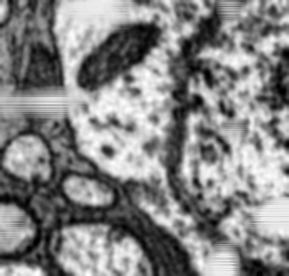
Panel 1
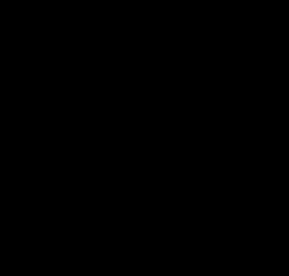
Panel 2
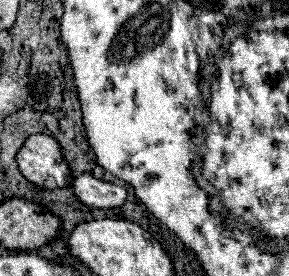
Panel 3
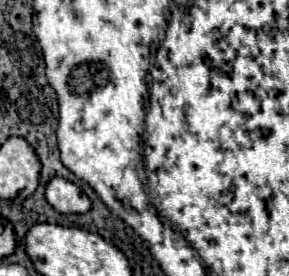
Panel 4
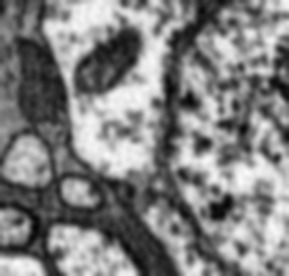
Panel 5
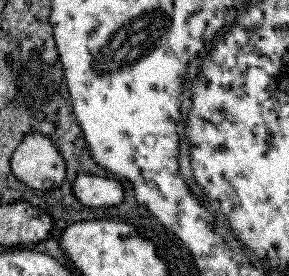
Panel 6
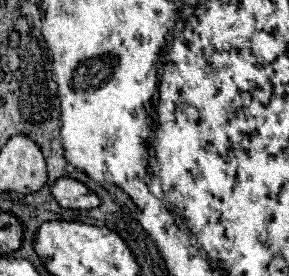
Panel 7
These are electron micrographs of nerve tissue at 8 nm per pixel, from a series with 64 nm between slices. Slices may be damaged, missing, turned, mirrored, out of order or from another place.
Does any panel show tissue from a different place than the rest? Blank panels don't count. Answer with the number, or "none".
none

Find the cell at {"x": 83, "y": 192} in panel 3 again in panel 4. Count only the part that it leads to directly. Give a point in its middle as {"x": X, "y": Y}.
{"x": 65, "y": 196}

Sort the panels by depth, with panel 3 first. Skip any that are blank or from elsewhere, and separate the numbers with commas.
3, 6, 1, 5, 7, 4

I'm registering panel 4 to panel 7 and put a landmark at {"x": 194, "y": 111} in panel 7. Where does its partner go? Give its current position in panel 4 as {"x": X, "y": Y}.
{"x": 191, "y": 115}

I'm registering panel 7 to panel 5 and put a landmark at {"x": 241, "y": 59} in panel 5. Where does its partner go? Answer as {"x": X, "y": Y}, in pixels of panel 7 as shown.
{"x": 239, "y": 62}

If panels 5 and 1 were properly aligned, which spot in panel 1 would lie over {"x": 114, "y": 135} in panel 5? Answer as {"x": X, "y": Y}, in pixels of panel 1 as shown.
{"x": 110, "y": 137}

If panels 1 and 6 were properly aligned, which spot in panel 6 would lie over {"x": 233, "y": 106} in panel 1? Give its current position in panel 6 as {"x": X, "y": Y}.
{"x": 231, "y": 106}

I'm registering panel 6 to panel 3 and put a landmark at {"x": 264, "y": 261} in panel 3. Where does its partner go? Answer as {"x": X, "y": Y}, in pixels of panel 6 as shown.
{"x": 272, "y": 273}

